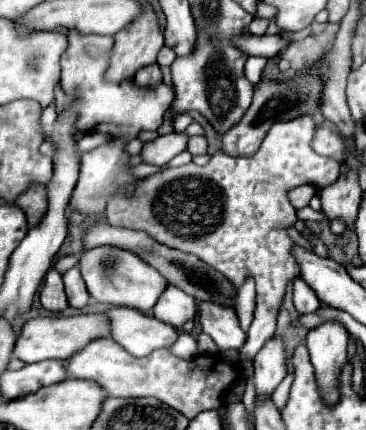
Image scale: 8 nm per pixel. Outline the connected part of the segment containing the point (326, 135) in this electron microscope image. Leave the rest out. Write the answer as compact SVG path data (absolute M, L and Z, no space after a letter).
M317 128L313 148L315 148L315 152L319 152L323 156L331 156L331 158L343 162L345 140L337 132L333 132L329 128Z

